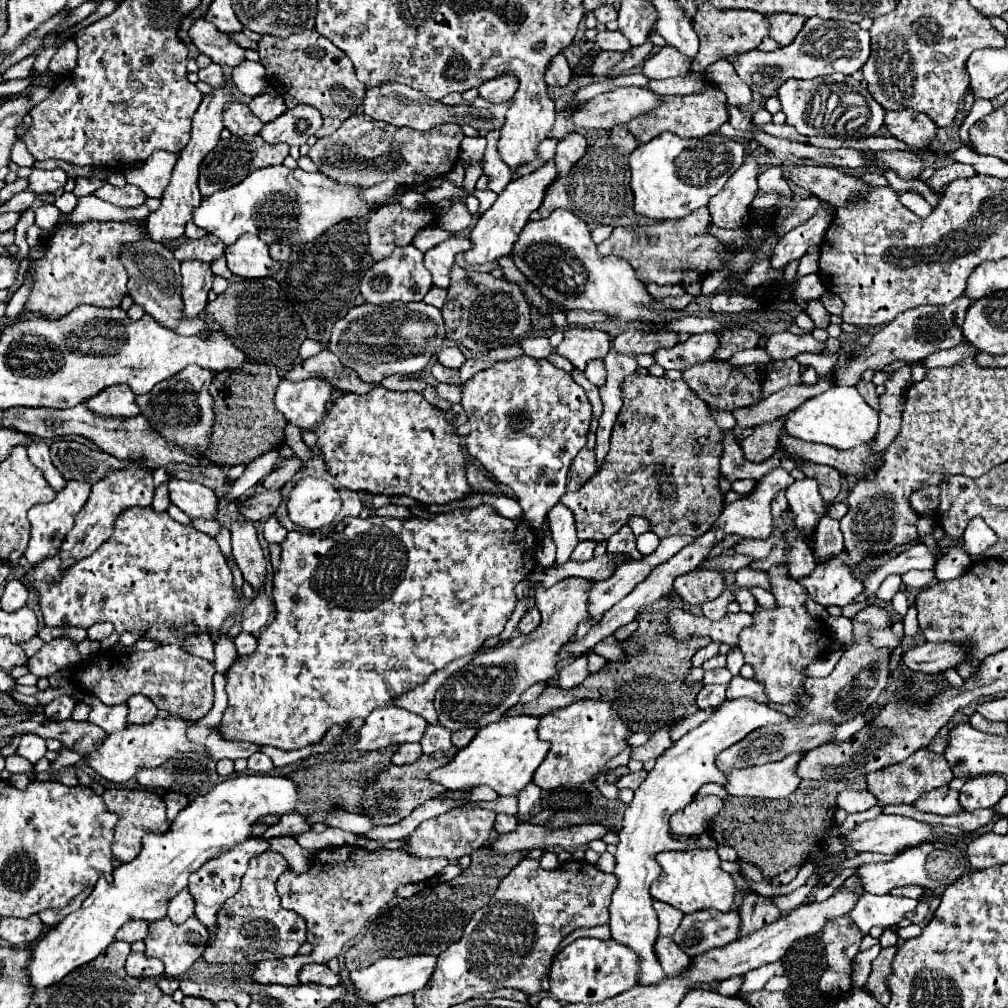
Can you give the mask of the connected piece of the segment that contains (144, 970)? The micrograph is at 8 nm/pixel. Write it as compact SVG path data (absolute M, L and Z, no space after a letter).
M130 952L126 960L126 972L134 978L156 978L164 974L164 966L156 958L146 958L140 952Z

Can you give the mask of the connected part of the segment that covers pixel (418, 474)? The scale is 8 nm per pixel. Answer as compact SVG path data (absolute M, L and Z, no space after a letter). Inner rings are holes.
M374 386L370 392L366 394L342 394L332 406L330 410L326 412L326 418L322 418L322 422L314 428L314 434L316 434L316 446L320 448L322 452L322 458L326 462L326 470L330 476L334 476L338 480L338 484L342 484L344 488L348 490L354 490L354 492L370 492L370 494L386 494L386 496L410 496L422 504L446 504L446 502L452 502L452 500L460 500L466 492L470 492L470 486L468 486L468 480L466 480L466 470L464 470L464 454L462 454L462 436L456 436L454 434L454 428L446 422L446 414L438 408L434 408L432 404L428 404L422 394L416 394L416 392L392 392L392 390L386 390L384 386Z

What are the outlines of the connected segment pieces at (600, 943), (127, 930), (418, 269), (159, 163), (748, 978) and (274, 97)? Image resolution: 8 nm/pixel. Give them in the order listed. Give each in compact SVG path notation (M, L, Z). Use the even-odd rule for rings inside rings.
M578 938L556 954L550 968L550 994L560 1002L596 1004L638 984L638 954L614 940Z
M132 920L132 922L126 922L118 934L116 934L116 940L124 940L124 942L136 942L136 940L144 940L146 934L148 934L148 926L150 922L142 922L142 920Z
M410 244L406 248L394 250L388 258L376 262L364 274L364 278L360 282L360 294L370 304L386 304L386 302L396 302L396 300L400 300L400 302L418 302L428 294L428 290L432 286L434 286L432 276L424 268L424 254Z
M158 150L156 154L150 154L146 162L128 166L124 170L124 178L128 184L138 186L146 196L160 198L164 194L164 188L170 182L170 174L176 162L178 162L178 154Z
M778 960L778 962L772 962L772 964L766 964L766 966L760 966L756 970L750 970L746 976L744 976L744 984L742 984L742 990L744 992L752 992L752 990L762 990L766 980L772 978L772 976L782 976L784 974L784 964Z
M278 92L258 94L258 96L252 98L252 102L250 102L248 106L250 106L250 110L252 110L262 122L272 122L274 118L278 118L280 114L284 114L284 112L288 110Z

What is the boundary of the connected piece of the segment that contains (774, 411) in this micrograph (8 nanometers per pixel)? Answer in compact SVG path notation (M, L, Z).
M824 378L818 380L818 384L814 386L806 386L806 384L798 384L798 386L786 386L774 394L770 394L768 398L760 400L758 404L750 406L750 408L738 408L734 410L734 418L736 418L736 426L734 426L734 436L740 438L742 430L746 428L754 428L766 422L772 422L780 416L786 416L790 410L796 410L804 400L818 396L820 392L826 392L828 388L832 388L832 382L826 382Z

